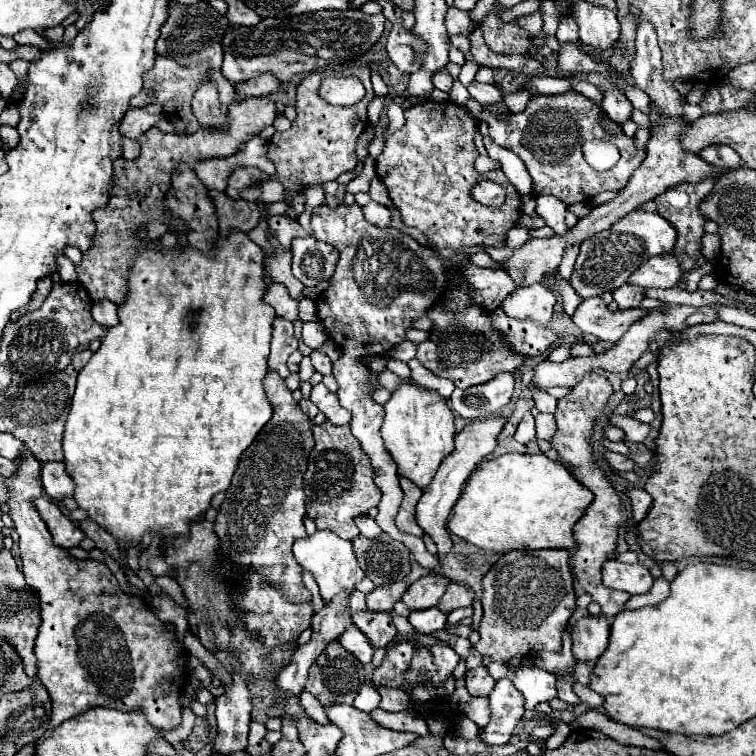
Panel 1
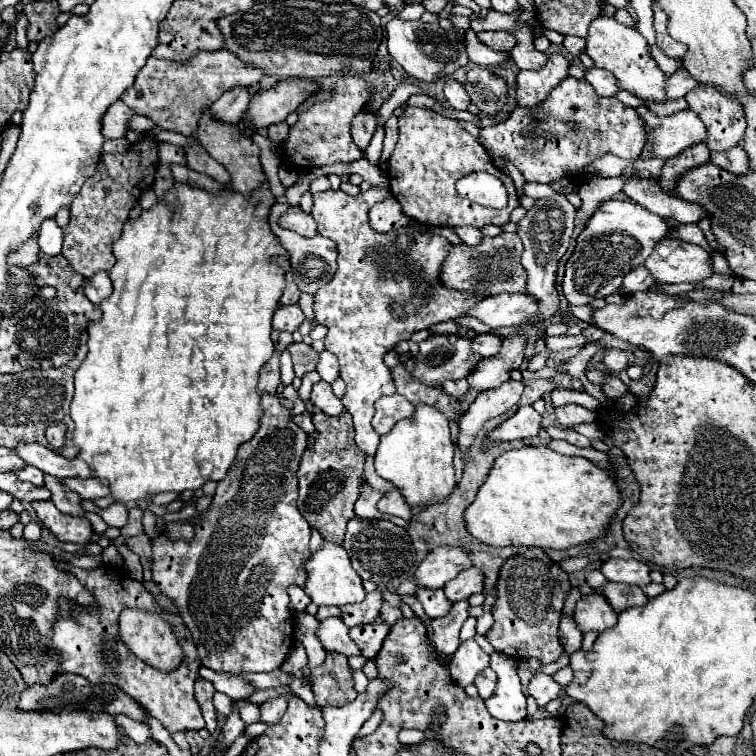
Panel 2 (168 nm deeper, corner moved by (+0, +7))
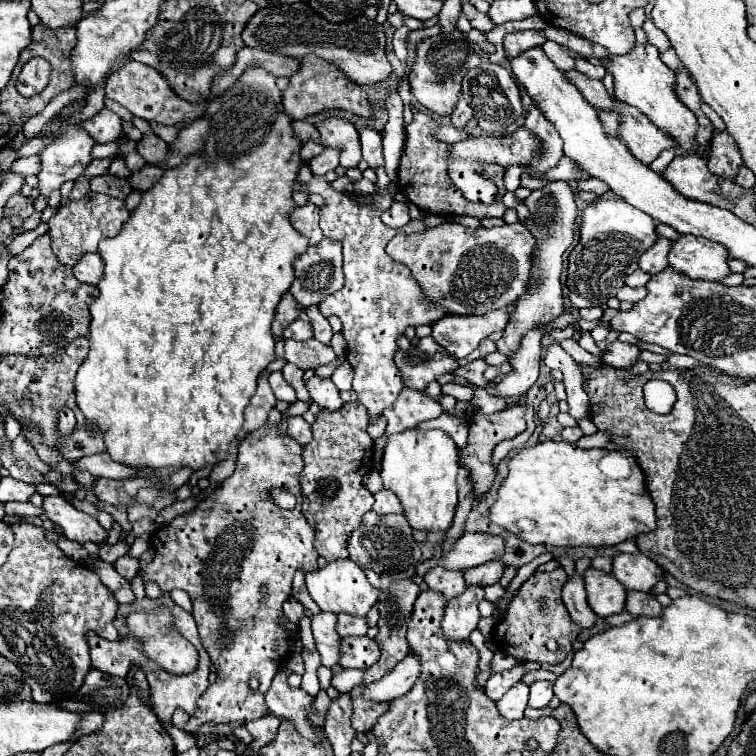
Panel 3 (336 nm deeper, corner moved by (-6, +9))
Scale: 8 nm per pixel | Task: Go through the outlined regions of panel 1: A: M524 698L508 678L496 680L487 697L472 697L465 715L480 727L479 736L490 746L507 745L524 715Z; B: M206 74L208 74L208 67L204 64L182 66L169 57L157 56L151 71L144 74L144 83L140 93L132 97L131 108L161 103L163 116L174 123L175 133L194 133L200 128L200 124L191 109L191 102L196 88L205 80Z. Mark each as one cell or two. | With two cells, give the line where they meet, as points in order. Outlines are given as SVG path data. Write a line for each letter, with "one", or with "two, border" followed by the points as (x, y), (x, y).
A: two, border (489, 696), (490, 720), (481, 729)
B: one

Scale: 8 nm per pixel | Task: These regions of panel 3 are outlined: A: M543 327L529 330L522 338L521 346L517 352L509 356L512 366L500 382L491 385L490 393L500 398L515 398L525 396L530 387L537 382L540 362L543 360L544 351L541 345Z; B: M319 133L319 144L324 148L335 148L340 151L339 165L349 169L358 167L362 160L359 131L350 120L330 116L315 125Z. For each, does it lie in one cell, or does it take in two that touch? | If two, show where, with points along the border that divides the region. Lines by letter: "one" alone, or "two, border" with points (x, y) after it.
A: one
B: one

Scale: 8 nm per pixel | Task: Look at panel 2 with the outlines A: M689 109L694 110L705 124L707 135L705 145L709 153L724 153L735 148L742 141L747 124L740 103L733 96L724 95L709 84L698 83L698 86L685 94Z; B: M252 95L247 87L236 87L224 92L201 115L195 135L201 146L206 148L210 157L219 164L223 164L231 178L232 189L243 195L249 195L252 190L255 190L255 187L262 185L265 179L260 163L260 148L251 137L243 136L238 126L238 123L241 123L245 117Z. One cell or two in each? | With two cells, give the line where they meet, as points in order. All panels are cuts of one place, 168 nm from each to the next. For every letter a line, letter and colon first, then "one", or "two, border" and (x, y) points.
A: one
B: two, border (209, 109), (208, 114), (214, 120), (223, 124), (233, 123), (237, 125)

